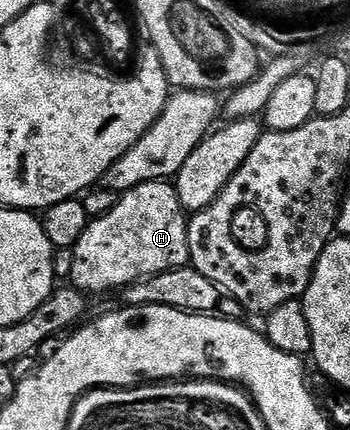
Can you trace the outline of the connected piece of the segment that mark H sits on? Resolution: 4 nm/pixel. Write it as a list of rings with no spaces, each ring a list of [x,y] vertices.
[[[168,180],[147,182],[119,195],[106,216],[89,221],[70,257],[71,285],[88,296],[104,296],[109,293],[107,290],[120,292],[153,274],[189,265],[188,222],[181,211],[175,185]]]

